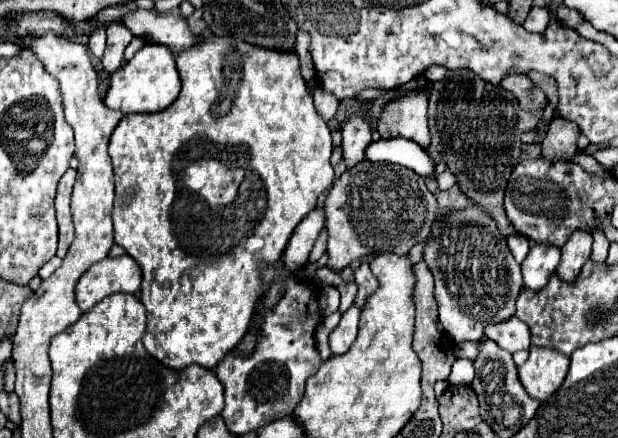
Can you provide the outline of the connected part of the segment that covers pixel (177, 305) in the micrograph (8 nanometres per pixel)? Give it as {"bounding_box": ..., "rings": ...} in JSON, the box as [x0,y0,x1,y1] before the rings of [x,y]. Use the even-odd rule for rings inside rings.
{"bounding_box":[109,37,335,369],"rings":[[[209,37],[177,53],[177,71],[181,75],[183,89],[165,111],[125,115],[111,135],[109,153],[115,167],[115,243],[121,245],[139,263],[143,271],[143,281],[151,289],[151,295],[141,297],[141,303],[147,309],[147,331],[155,335],[155,357],[171,369],[183,369],[193,363],[203,365],[207,369],[215,369],[215,363],[219,363],[219,359],[231,347],[239,345],[243,335],[247,333],[251,315],[255,313],[257,299],[261,295],[259,267],[263,263],[273,263],[281,257],[295,227],[317,205],[319,195],[333,185],[335,175],[329,163],[333,145],[329,127],[317,113],[313,95],[309,93],[307,83],[301,75],[299,57],[295,51],[277,51],[259,45],[247,45],[243,39],[237,37]]]}

